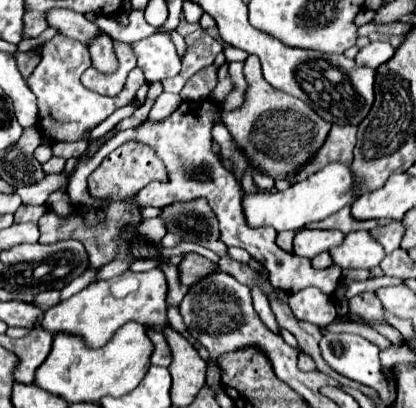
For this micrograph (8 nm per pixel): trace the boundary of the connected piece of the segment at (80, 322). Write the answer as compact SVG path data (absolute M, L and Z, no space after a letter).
M151 269L147 273L127 271L119 277L111 277L105 281L95 281L83 291L75 293L67 301L61 301L45 311L41 327L51 331L53 335L63 331L69 335L77 335L89 349L103 347L113 333L129 321L137 321L143 325L167 325L167 281L163 271Z

